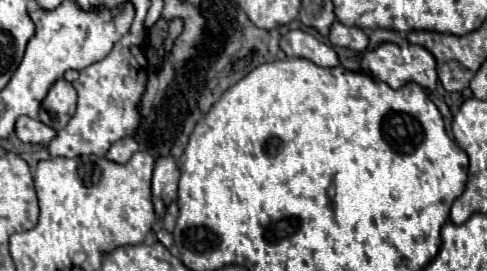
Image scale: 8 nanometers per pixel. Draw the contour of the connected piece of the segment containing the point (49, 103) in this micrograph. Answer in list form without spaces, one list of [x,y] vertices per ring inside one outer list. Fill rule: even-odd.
[[[61,78],[51,86],[49,94],[45,96],[39,110],[39,120],[55,130],[61,130],[67,126],[75,110],[77,110],[77,92],[69,82]]]

